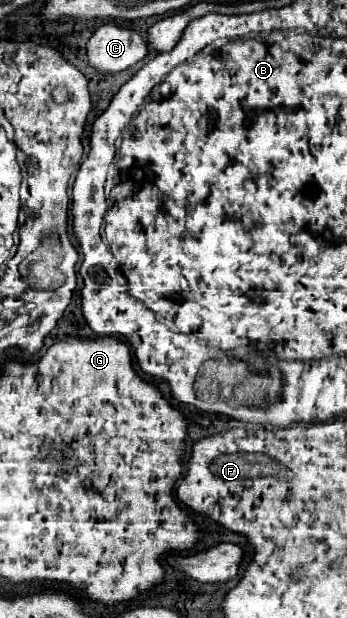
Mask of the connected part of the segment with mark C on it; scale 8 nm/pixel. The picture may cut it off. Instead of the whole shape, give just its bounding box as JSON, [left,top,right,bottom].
[87,24,149,74]

